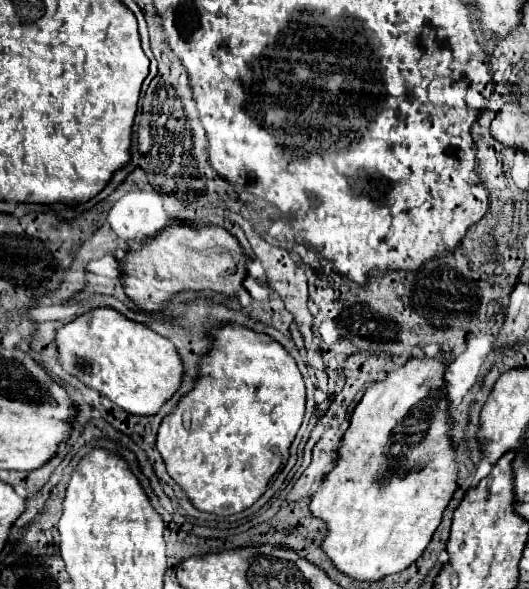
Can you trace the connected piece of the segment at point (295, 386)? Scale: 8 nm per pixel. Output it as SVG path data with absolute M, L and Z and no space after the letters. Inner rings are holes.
M224 326L224 328L216 328L212 330L212 338L214 338L214 348L202 358L202 364L200 364L200 370L202 370L202 376L198 378L194 390L190 394L186 394L180 404L174 408L174 412L170 416L166 416L158 428L158 436L156 436L156 448L158 452L162 454L162 460L166 464L166 470L170 474L170 478L186 492L188 500L194 504L194 508L202 510L202 512L210 512L210 514L218 514L218 516L232 516L232 514L238 514L242 510L246 510L248 506L252 506L266 490L268 490L268 482L274 474L278 474L286 462L288 462L288 450L290 450L290 444L302 424L302 418L304 418L304 402L306 402L306 390L304 390L304 380L302 380L302 374L294 362L294 358L280 346L276 344L270 336L266 334L256 334L252 330L246 330L242 326ZM184 414L190 414L190 422L186 424L184 422Z

